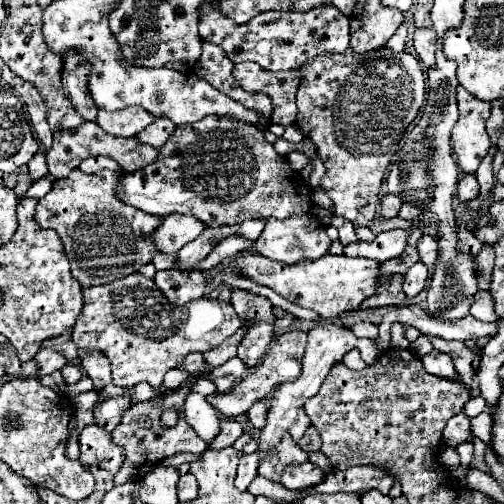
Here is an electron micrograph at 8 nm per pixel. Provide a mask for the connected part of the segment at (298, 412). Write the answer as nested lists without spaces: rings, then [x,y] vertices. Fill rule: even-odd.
[[[320,322],[316,324],[310,332],[308,332],[308,346],[306,346],[306,354],[302,360],[302,374],[298,380],[294,382],[286,382],[280,384],[272,396],[272,406],[268,410],[268,424],[260,430],[260,438],[258,438],[258,450],[254,454],[242,454],[240,456],[240,466],[238,466],[238,476],[236,476],[236,488],[240,492],[246,492],[248,484],[256,478],[256,468],[258,468],[258,460],[262,460],[262,456],[272,456],[274,454],[274,446],[278,446],[278,440],[282,440],[284,434],[290,434],[294,442],[298,442],[306,428],[310,426],[310,418],[304,412],[304,400],[314,396],[318,392],[318,388],[322,386],[322,380],[328,376],[330,368],[334,364],[338,364],[342,360],[342,356],[346,352],[350,352],[352,348],[358,348],[362,354],[362,360],[366,364],[374,364],[378,360],[378,348],[374,346],[372,340],[366,338],[356,338],[352,334],[350,328],[346,326],[338,326],[336,322]]]

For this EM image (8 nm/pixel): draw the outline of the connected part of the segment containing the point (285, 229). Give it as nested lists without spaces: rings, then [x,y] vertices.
[[[302,214],[302,216],[292,216],[288,220],[266,220],[266,226],[260,238],[254,242],[254,246],[258,254],[290,266],[290,264],[298,264],[304,260],[314,260],[314,258],[324,256],[328,252],[330,242],[332,240],[326,236],[324,224],[312,214]]]

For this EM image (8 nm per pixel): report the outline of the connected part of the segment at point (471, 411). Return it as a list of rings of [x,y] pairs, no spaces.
[[[476,396],[476,398],[470,398],[466,404],[464,404],[464,414],[468,416],[468,418],[474,418],[474,416],[478,416],[482,410],[486,408],[486,402],[480,398],[480,396]]]

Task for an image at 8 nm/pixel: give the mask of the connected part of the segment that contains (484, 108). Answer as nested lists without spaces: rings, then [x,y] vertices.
[[[458,86],[456,90],[460,118],[452,128],[452,146],[462,172],[476,172],[492,146],[484,126],[492,114],[492,104],[474,98],[462,86]]]

